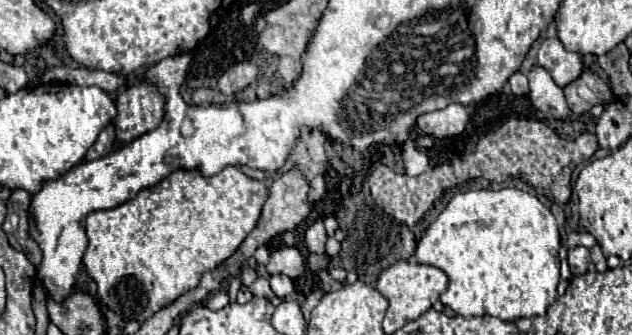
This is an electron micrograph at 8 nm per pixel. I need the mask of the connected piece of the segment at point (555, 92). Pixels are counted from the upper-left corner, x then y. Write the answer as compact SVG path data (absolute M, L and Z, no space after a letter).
M535 66L529 72L529 90L531 90L529 92L531 104L537 110L549 114L555 120L567 120L571 116L563 90L553 82L553 78L545 68Z

